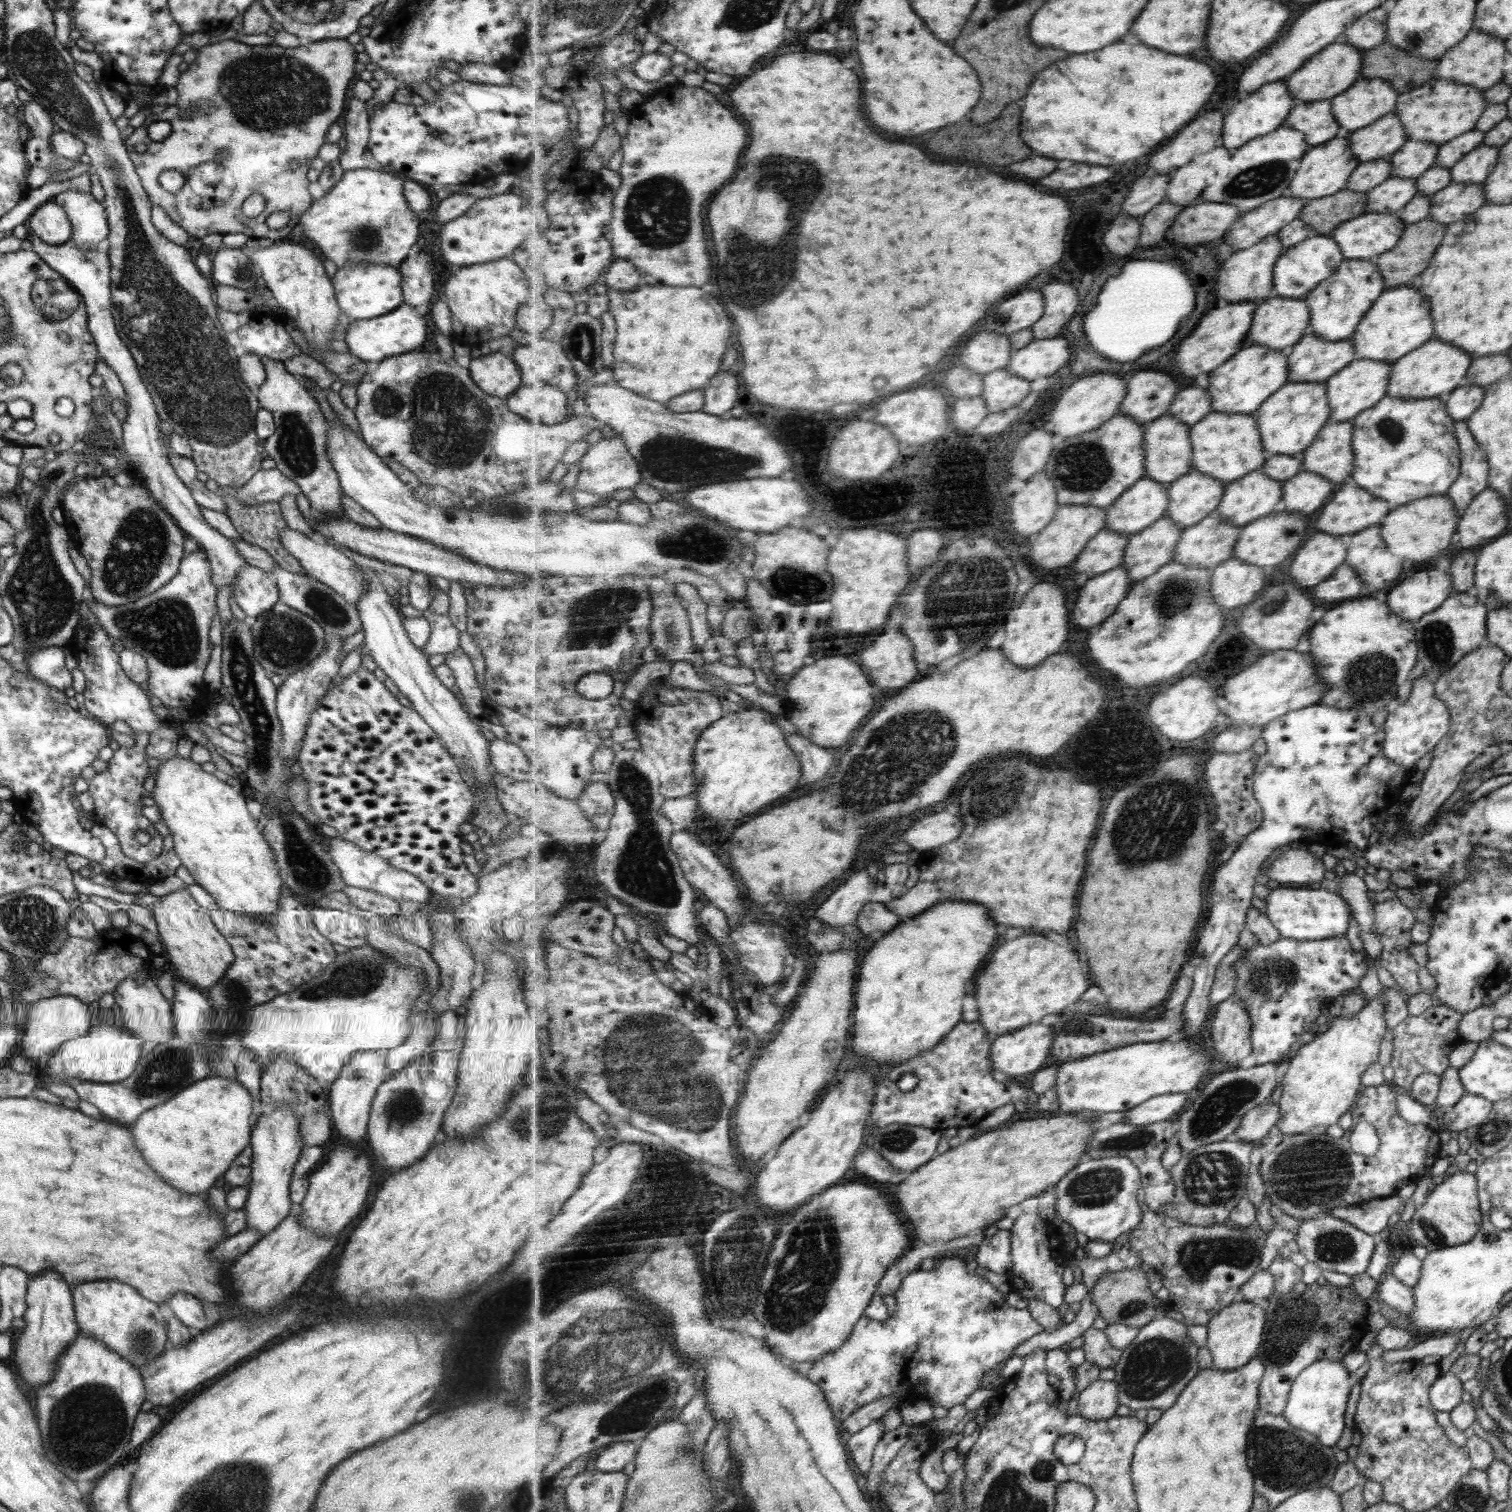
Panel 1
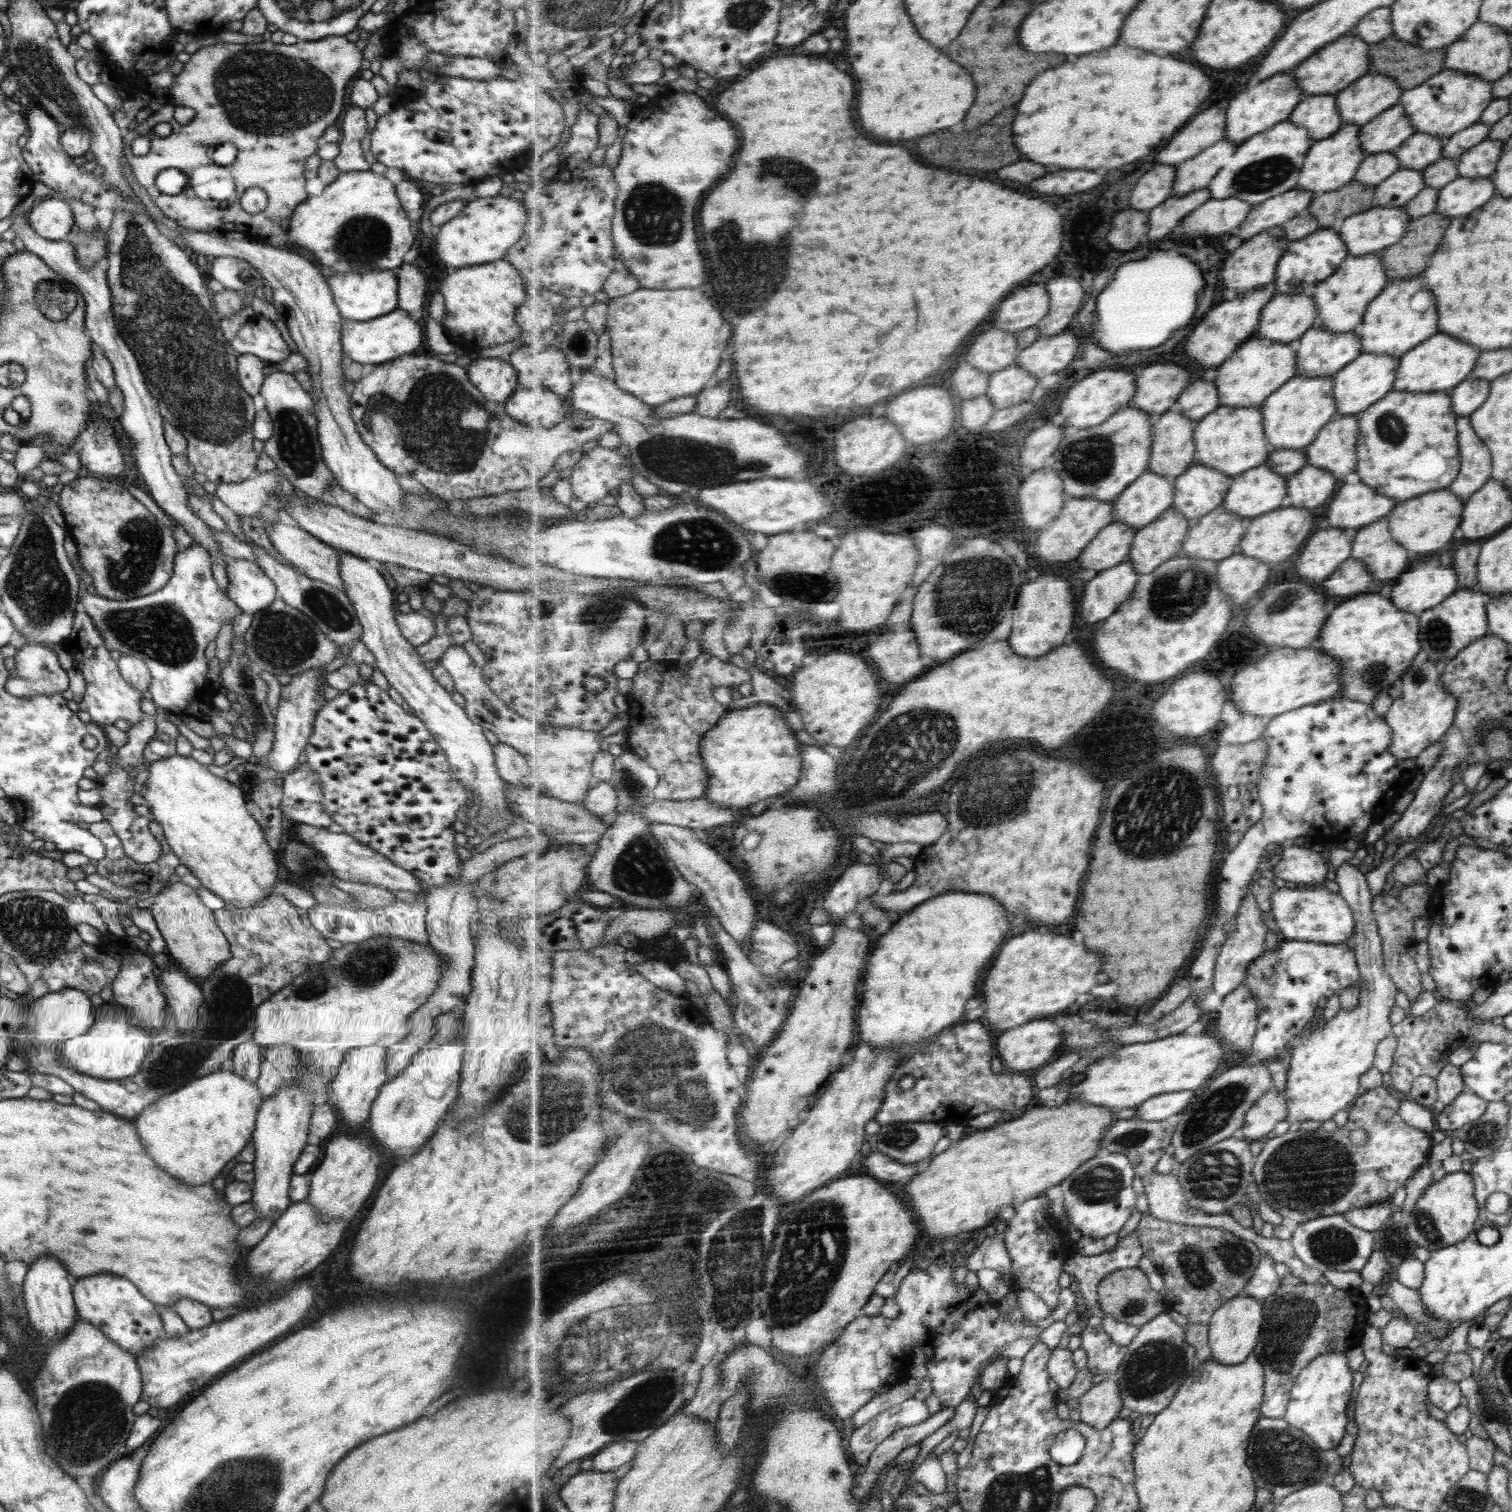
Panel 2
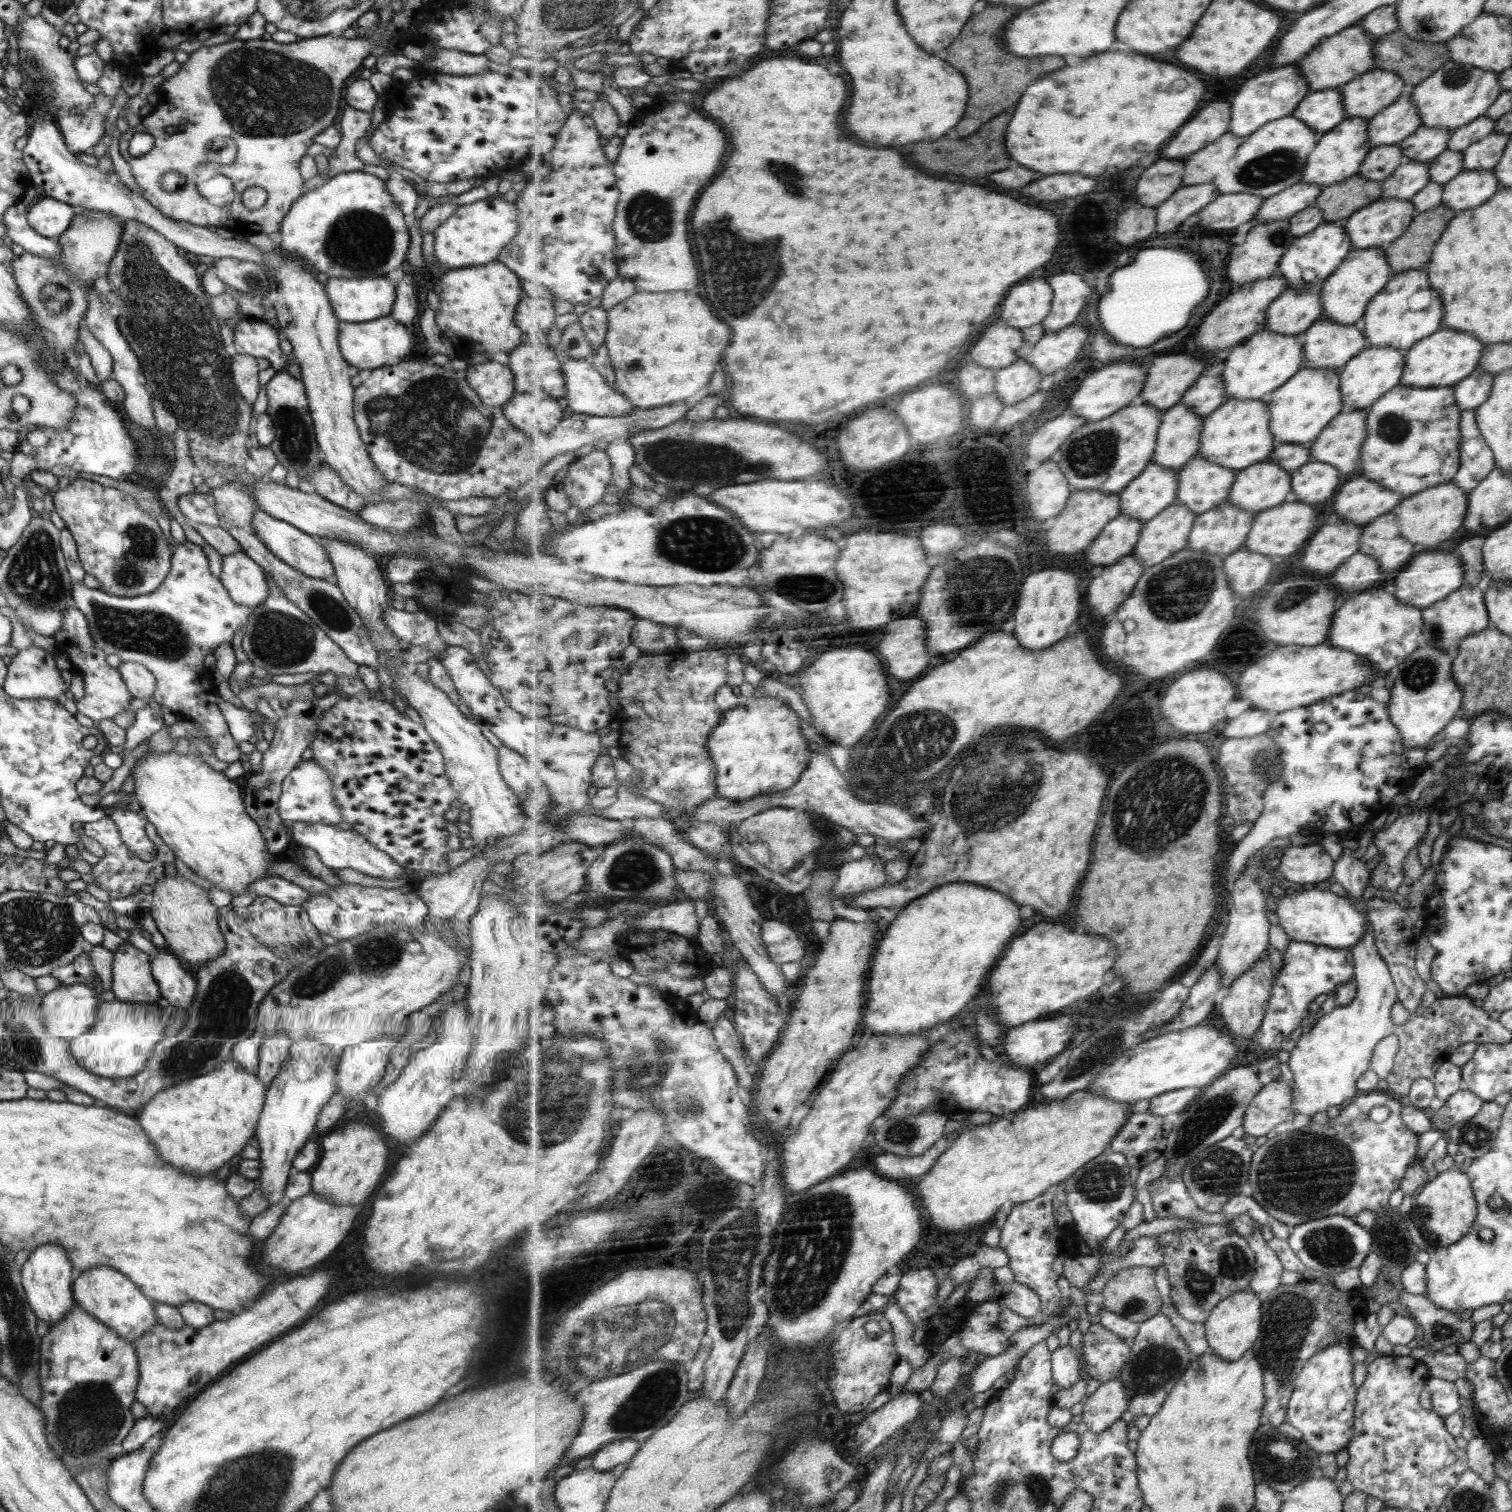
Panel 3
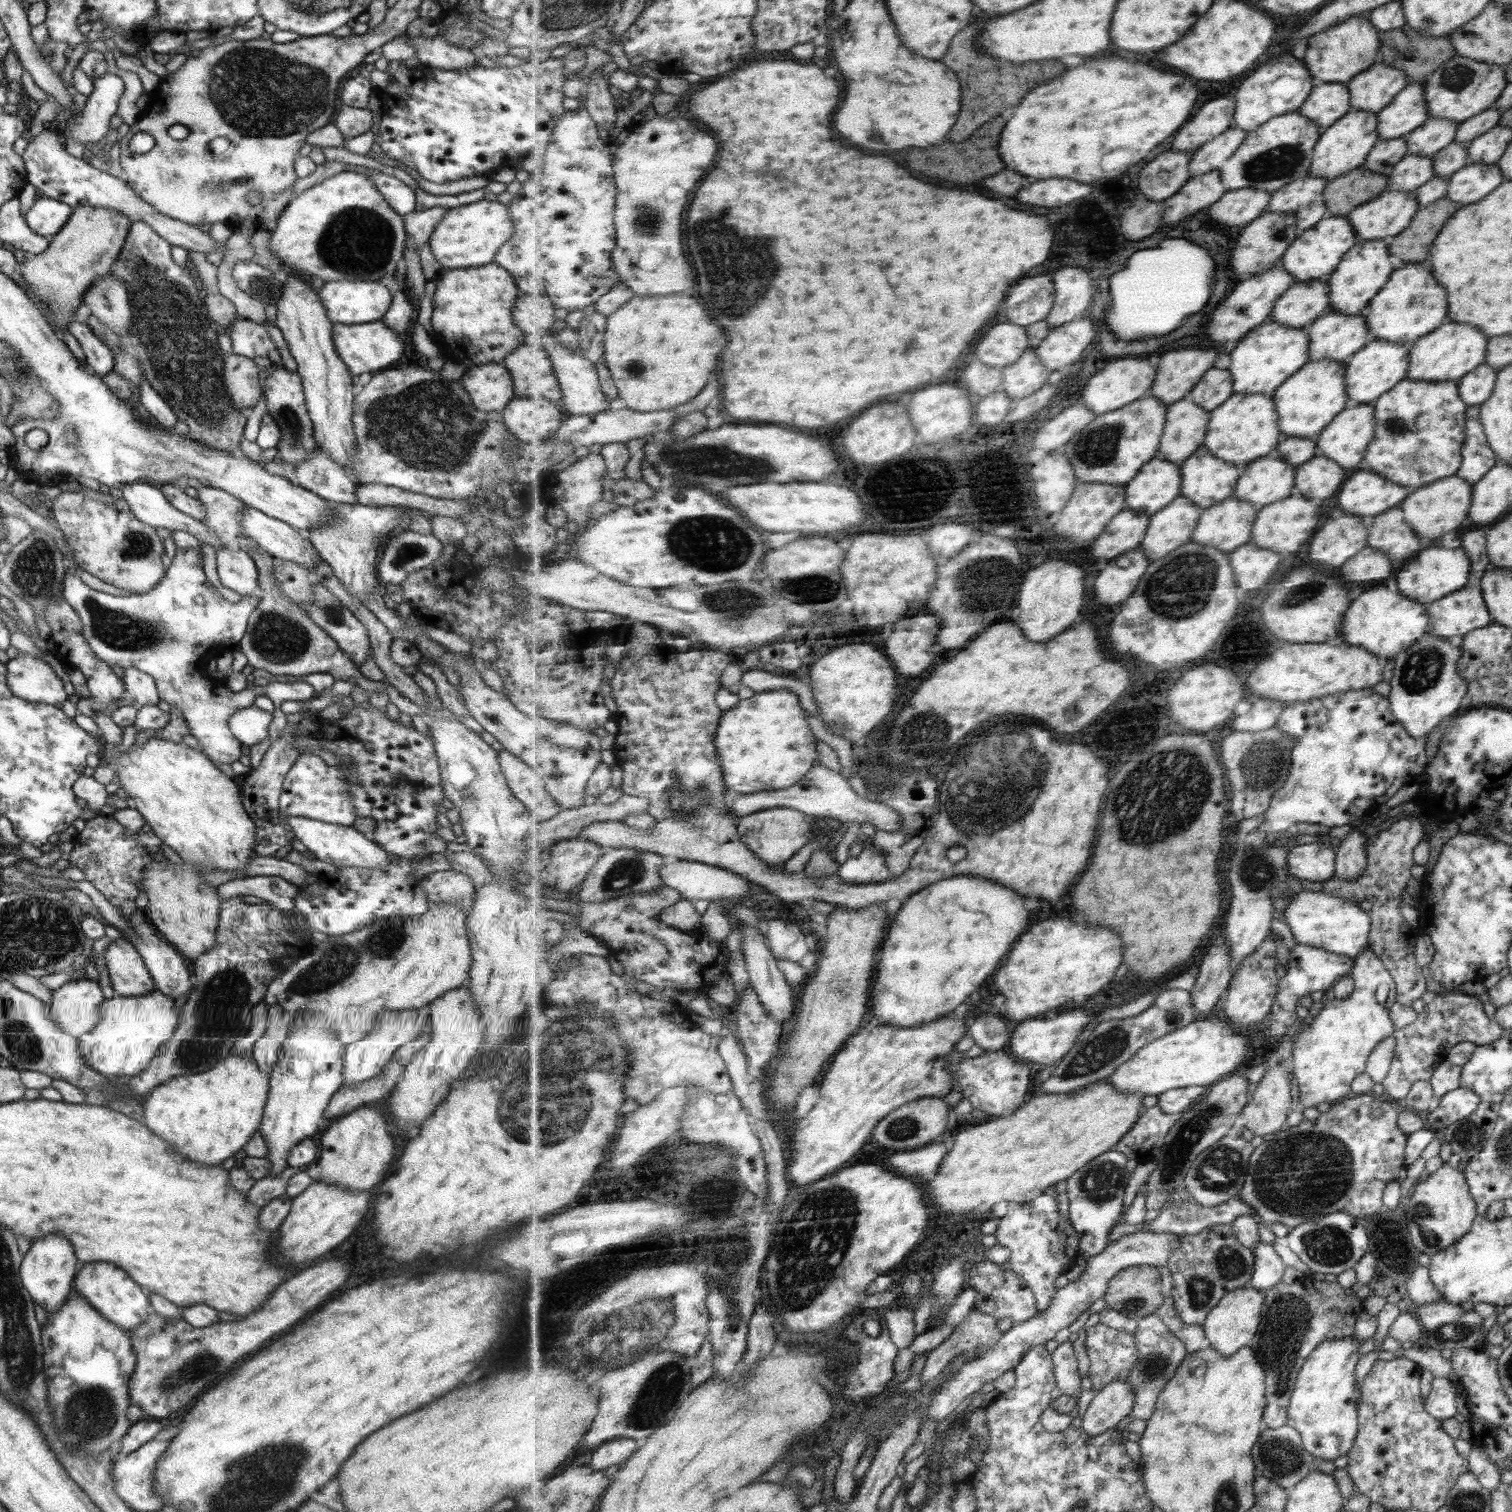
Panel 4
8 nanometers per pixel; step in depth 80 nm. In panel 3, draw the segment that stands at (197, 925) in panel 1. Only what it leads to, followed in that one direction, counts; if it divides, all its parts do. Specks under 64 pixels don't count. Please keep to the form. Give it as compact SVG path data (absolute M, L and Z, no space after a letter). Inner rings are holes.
M179 874L166 875L152 886L150 914L172 953L200 966L224 952L226 941L219 927L219 908L209 899L208 890Z

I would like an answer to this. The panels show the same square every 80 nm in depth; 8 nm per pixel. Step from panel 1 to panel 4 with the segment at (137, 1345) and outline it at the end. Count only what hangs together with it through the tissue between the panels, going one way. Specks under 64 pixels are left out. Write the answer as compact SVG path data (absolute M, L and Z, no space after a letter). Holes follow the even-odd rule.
M92 1262L92 1264L80 1267L75 1276L73 1290L82 1298L86 1298L110 1322L120 1325L128 1332L144 1322L152 1312L150 1298L146 1296L148 1290L144 1292L144 1288L136 1284L124 1270L120 1270L118 1266L108 1264L108 1262Z

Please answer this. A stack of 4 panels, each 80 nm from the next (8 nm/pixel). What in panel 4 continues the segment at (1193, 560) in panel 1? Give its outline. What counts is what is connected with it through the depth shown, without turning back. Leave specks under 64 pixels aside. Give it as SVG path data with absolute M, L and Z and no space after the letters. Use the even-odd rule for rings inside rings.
M1235 494L1216 506L1204 509L1193 541L1232 554L1253 541L1259 512L1254 503Z

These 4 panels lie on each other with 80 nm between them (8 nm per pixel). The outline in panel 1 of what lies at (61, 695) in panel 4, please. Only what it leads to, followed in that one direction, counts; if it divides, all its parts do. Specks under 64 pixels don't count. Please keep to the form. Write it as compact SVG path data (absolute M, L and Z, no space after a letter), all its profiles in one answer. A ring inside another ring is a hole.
M46 647L35 649L25 658L27 674L44 685L64 692L72 687L72 674L64 663L65 647Z

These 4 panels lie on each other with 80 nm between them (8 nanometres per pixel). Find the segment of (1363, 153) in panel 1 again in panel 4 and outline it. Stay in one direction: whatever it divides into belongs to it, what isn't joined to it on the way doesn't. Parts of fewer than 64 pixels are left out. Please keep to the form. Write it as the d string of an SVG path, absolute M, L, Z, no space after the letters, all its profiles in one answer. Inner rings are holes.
M1408 82L1394 100L1377 113L1378 136L1386 140L1406 138L1414 128L1422 126L1428 117L1422 83Z

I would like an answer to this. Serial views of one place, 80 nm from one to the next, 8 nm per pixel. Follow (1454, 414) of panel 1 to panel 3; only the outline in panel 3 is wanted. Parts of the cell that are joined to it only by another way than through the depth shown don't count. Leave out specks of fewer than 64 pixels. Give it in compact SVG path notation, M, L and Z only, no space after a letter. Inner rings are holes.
M1476 368L1466 378L1452 387L1457 405L1461 410L1476 410L1490 396L1493 376Z

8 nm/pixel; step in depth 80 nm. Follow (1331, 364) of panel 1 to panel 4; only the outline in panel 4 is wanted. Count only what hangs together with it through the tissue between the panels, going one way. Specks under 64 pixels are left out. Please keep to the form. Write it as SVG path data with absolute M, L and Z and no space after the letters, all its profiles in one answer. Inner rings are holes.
M1334 309L1305 329L1310 335L1312 361L1336 359L1347 362L1372 337L1364 315L1345 315Z

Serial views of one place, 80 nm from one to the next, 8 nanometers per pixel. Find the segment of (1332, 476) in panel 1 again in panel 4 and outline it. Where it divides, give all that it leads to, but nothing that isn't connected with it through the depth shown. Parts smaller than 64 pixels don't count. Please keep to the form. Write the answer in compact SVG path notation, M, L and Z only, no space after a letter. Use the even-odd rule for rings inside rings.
M1358 403L1354 408L1345 408L1330 421L1318 439L1321 454L1336 461L1342 468L1356 468L1364 458L1368 446L1375 437L1375 408L1372 404Z

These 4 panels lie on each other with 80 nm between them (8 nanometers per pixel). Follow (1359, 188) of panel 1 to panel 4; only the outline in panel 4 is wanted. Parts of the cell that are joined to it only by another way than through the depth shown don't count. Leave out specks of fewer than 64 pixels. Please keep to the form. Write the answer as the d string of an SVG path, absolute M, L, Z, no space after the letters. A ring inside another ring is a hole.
M1405 137L1390 140L1380 138L1368 153L1363 166L1387 178L1393 173L1394 165L1408 153Z

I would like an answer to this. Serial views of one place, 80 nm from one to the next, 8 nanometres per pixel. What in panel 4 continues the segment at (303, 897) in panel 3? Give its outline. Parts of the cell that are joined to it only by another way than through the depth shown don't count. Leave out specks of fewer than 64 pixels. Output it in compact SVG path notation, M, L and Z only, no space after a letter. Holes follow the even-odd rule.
M256 875L231 879L217 887L221 900L235 896L256 896L279 908L282 912L295 912L295 898L298 887L283 877Z

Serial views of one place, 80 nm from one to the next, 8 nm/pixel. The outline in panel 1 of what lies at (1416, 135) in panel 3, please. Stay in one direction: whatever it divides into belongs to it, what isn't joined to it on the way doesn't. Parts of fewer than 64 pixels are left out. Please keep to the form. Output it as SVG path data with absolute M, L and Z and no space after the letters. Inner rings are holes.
M1408 139L1389 160L1391 176L1418 179L1437 162L1439 146L1429 142Z

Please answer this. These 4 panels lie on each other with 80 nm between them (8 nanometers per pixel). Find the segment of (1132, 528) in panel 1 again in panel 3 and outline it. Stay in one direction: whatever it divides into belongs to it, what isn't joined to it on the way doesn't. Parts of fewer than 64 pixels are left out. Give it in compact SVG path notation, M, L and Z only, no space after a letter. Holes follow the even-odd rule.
M1152 462L1128 489L1121 492L1122 514L1146 524L1179 501L1180 489L1181 481L1175 470Z

